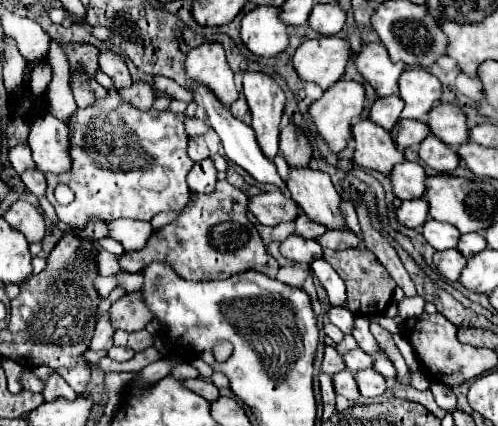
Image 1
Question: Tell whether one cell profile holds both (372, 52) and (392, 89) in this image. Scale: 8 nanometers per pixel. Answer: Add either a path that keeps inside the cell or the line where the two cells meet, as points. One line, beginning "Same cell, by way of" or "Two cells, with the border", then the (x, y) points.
Same cell, by way of (386, 69)

